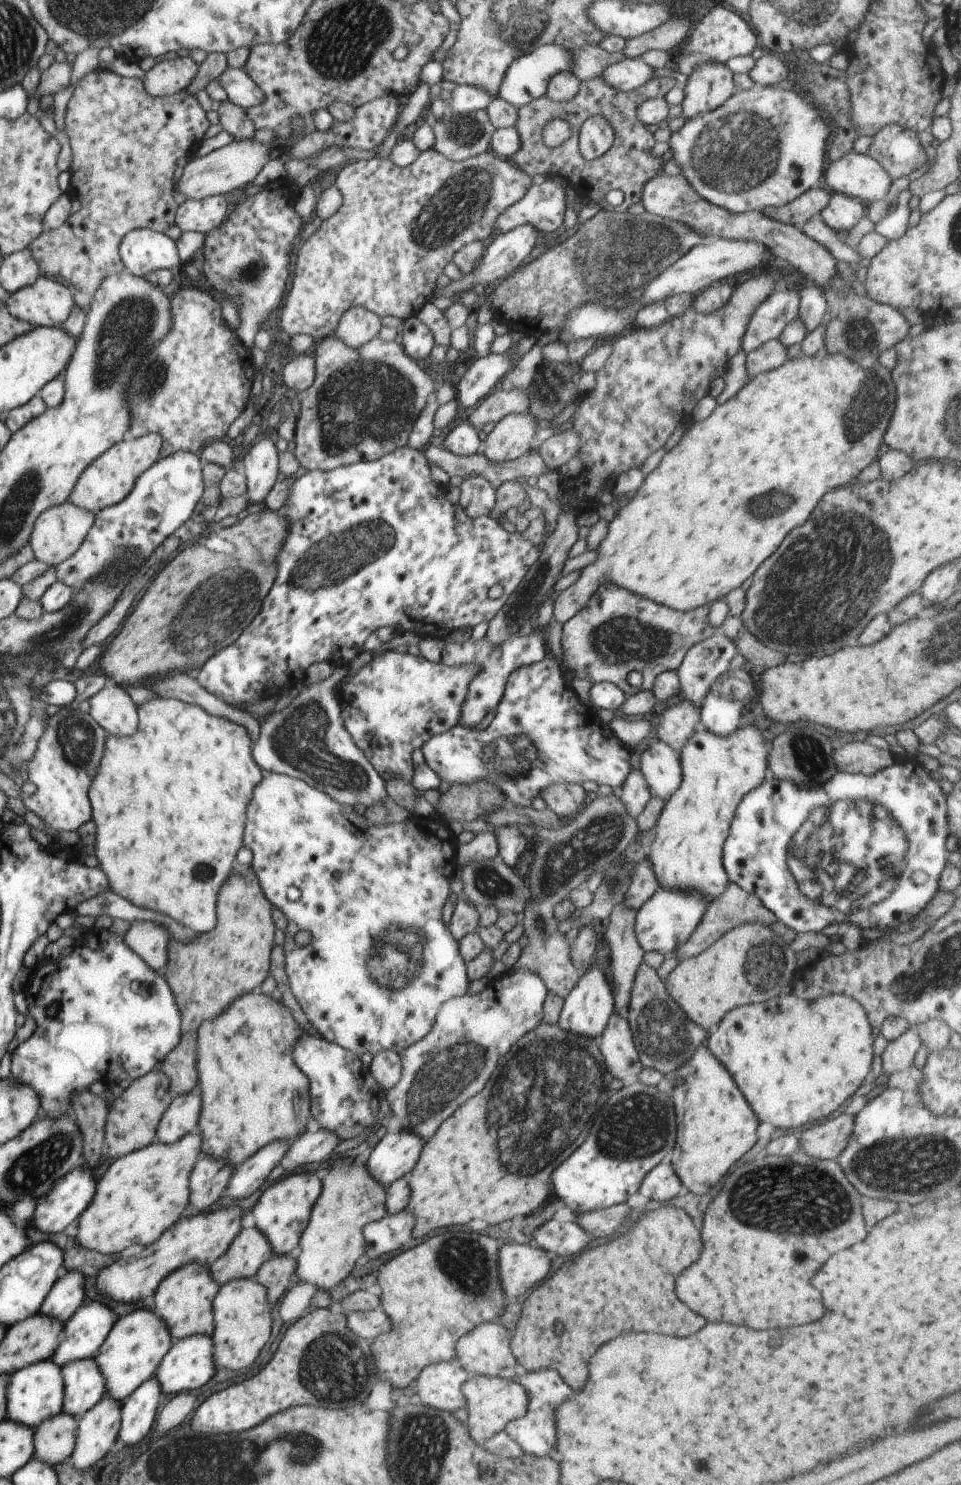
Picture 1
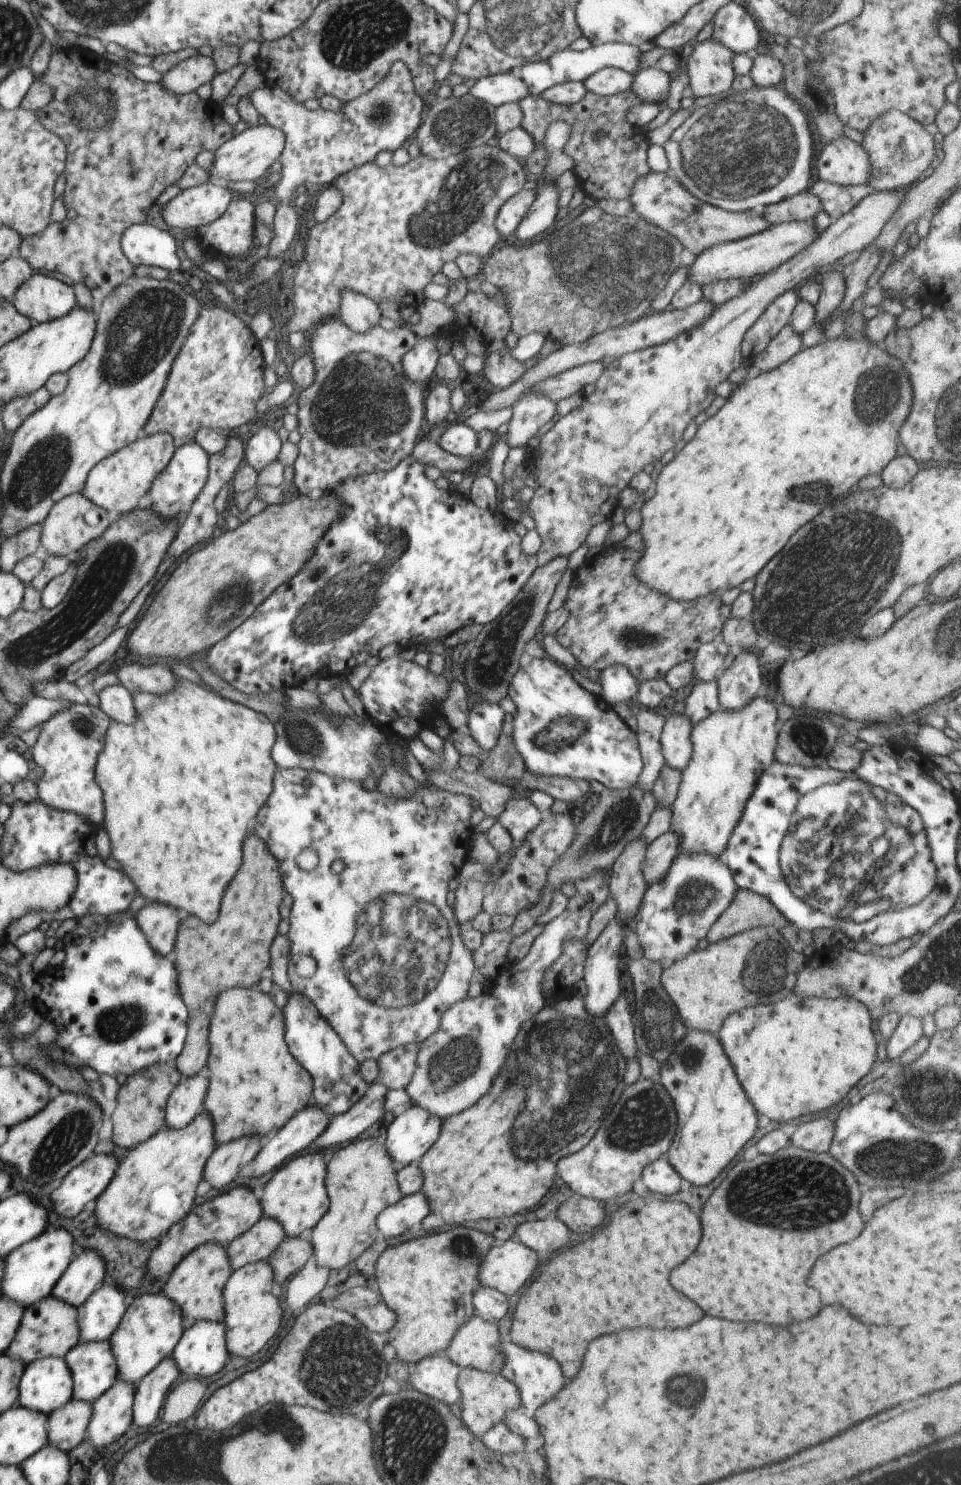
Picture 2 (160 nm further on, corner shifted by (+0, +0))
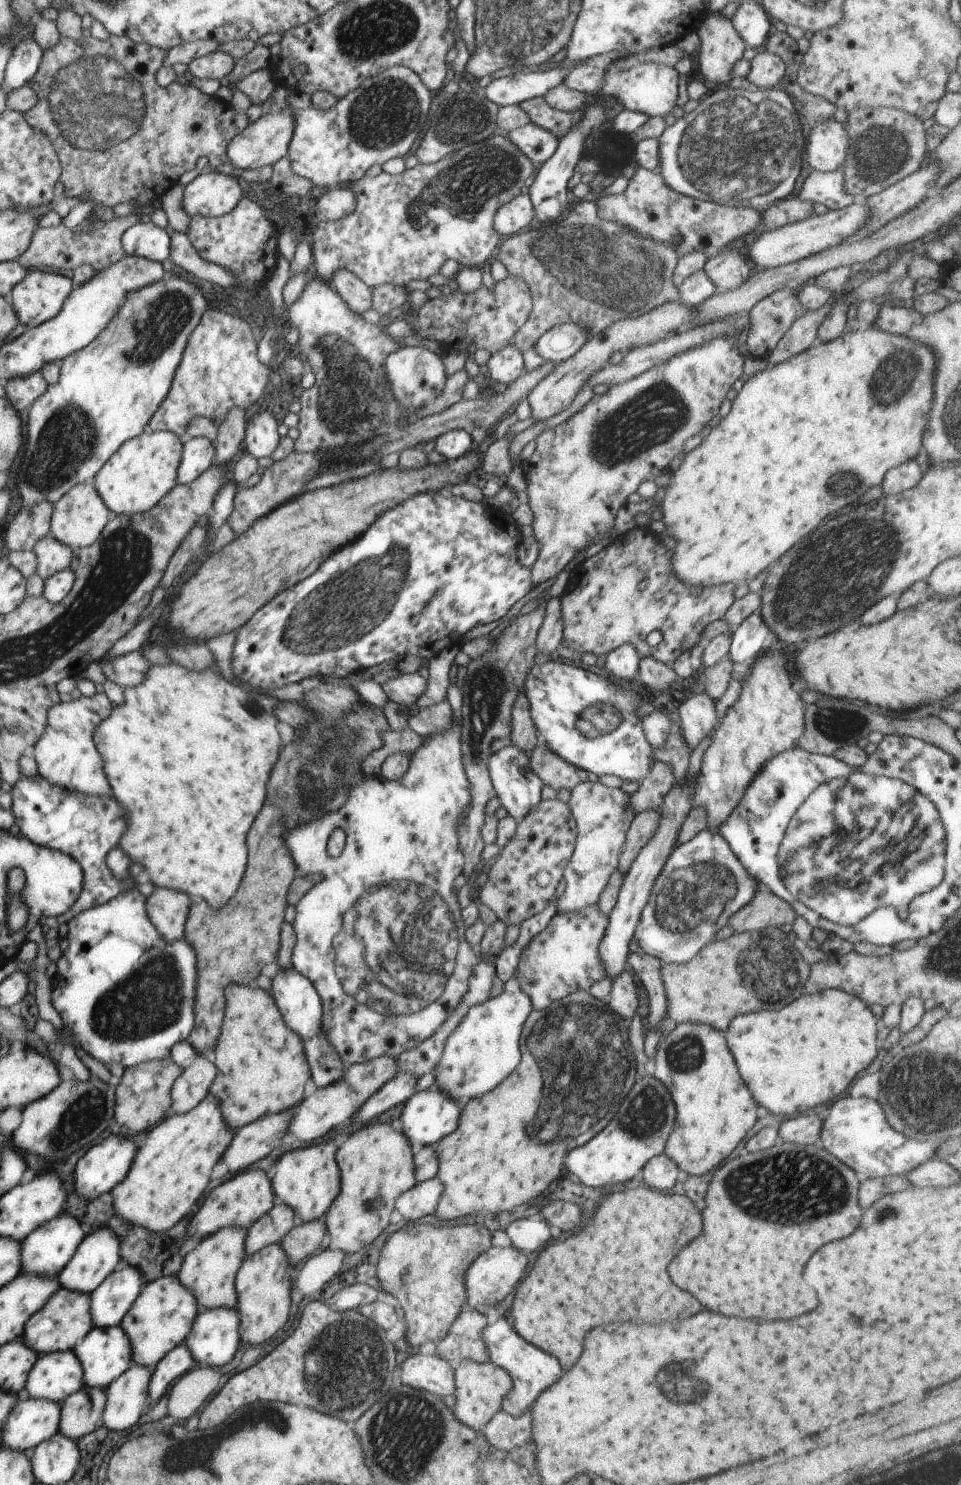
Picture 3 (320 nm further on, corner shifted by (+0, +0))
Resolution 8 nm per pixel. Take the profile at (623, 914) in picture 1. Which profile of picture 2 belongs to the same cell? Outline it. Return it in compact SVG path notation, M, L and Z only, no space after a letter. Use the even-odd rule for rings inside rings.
M638 837L632 839L613 862L609 876L609 889L618 905L617 916L626 926L634 925L643 894L648 887L643 875L647 842Z

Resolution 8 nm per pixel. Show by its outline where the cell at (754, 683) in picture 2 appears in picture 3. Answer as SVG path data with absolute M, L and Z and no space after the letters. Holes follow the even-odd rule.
M758 610L746 618L732 633L728 656L734 664L751 661L755 658L756 652L760 653L766 648L770 638L771 630Z

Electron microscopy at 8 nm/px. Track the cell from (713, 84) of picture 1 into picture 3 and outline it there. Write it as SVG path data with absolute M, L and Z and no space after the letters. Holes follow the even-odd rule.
M720 11L707 15L696 32L701 40L698 48L698 62L704 82L713 89L726 86L724 83L734 78L731 74L734 63L741 59L745 42L734 28L732 21Z

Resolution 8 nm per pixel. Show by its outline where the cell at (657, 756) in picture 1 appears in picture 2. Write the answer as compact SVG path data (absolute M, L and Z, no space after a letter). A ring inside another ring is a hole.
M684 713L666 714L666 720L661 736L665 766L683 770L693 753L691 734L696 724Z

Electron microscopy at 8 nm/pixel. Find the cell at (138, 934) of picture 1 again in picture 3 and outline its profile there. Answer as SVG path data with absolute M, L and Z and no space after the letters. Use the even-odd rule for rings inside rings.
M155 887L153 893L147 898L146 906L148 916L167 941L182 938L186 916L188 916L188 908L191 907L193 900L194 898L188 898L184 892L164 887Z

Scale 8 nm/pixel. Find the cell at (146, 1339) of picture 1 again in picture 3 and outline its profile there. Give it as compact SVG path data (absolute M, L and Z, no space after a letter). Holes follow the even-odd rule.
M176 1274L147 1283L120 1324L130 1339L133 1363L144 1365L153 1372L164 1356L176 1346L184 1344L199 1312L195 1294L181 1285Z

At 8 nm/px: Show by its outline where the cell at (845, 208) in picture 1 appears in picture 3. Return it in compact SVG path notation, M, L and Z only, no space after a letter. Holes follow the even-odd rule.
M814 170L804 180L798 198L811 203L824 204L829 210L838 210L851 205L855 198L845 191L842 170L820 172Z

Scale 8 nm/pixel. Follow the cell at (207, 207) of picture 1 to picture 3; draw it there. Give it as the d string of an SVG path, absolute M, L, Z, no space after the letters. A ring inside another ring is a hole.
M208 170L196 175L195 179L186 182L183 206L191 218L194 215L219 217L228 214L245 195L246 191L242 190L242 186L240 186L238 179L234 175Z

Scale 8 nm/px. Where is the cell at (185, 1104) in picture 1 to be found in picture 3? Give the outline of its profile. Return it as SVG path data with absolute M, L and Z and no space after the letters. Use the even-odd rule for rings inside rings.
M202 1055L192 1060L175 1080L172 1090L172 1113L192 1110L206 1095L216 1078L216 1065Z

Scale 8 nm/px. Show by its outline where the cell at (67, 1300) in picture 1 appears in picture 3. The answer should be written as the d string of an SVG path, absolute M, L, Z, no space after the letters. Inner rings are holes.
M100 1227L87 1233L84 1240L78 1245L73 1257L68 1261L59 1274L62 1287L90 1294L104 1279L122 1264L120 1260L120 1238L108 1227Z

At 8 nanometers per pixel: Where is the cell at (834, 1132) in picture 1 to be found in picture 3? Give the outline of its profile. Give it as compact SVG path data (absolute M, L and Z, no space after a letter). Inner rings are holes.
M801 1114L790 1120L784 1119L781 1124L782 1126L777 1127L782 1140L792 1144L819 1144L823 1116Z

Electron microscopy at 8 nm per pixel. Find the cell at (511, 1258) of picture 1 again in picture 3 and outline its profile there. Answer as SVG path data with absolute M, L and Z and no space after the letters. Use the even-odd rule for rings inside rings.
M490 1247L479 1254L467 1268L463 1284L467 1290L468 1304L479 1313L486 1315L489 1308L502 1302L518 1283L524 1278L526 1272L526 1256L522 1251L510 1247Z

